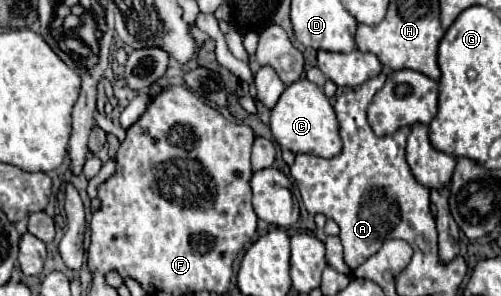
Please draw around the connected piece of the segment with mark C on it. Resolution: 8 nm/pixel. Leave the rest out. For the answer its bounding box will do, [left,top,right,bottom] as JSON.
[270,78,342,158]

